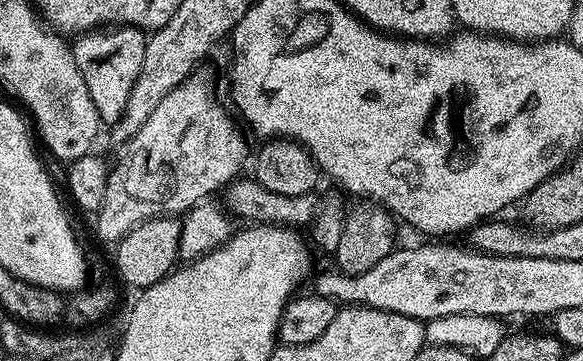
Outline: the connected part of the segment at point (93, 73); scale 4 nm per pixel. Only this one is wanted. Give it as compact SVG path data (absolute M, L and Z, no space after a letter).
M104 26L82 33L76 39L79 41L71 44L71 53L81 70L81 78L85 78L89 86L89 94L95 100L104 125L112 126L125 114L126 103L141 74L147 39L142 28Z

